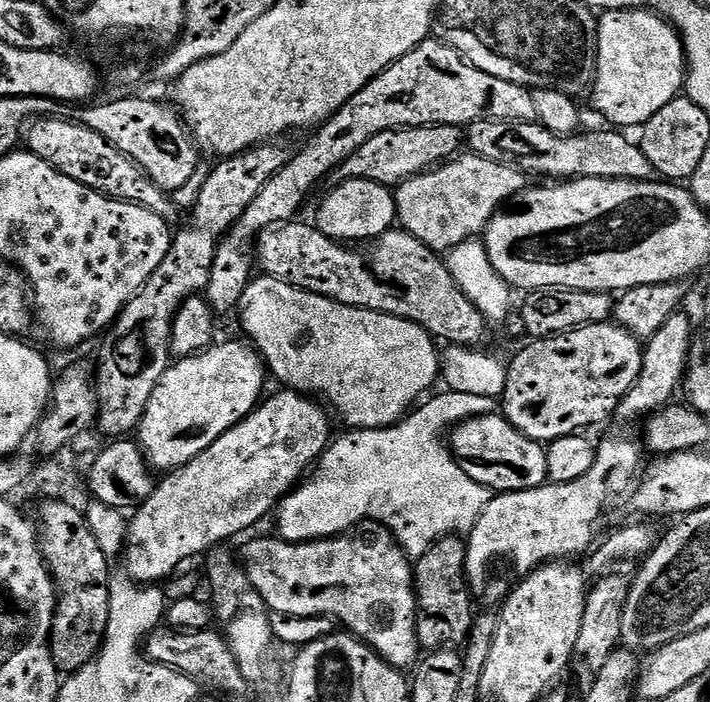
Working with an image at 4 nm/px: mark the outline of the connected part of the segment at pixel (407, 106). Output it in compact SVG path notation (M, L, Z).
M439 38L423 40L414 50L410 50L410 54L398 58L398 62L379 72L365 88L358 90L358 94L354 94L354 98L350 98L347 104L342 105L329 120L325 120L315 129L316 137L301 152L297 151L288 161L288 165L281 172L276 172L274 178L270 178L270 182L266 182L266 186L262 186L262 194L258 194L258 198L254 198L254 202L246 206L246 214L242 214L239 222L216 245L212 281L206 289L206 299L211 304L213 313L221 314L220 312L228 312L231 308L232 311L239 309L240 299L246 286L254 278L254 265L257 263L256 245L252 239L259 237L260 233L265 232L267 228L295 221L296 211L303 206L304 199L315 190L316 183L323 176L331 177L336 167L346 162L346 158L350 158L350 154L354 154L354 150L358 150L362 142L370 142L374 134L382 134L386 130L395 128L417 128L423 124L467 126L475 124L478 120L535 121L536 106L532 92L520 84L506 82L502 78L494 78L494 74L486 74L478 70L458 49L451 48Z

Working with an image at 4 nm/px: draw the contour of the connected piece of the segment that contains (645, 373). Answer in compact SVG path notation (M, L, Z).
M678 310L666 322L662 322L660 329L653 336L647 337L644 350L642 370L630 386L630 390L622 398L622 402L616 408L616 416L640 416L647 418L652 413L665 408L673 403L676 387L681 387L686 376L686 369L690 363L692 348L692 324L683 316L683 311Z

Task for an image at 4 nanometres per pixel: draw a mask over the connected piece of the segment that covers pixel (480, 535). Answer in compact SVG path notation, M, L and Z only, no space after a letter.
M608 436L604 441L599 441L594 466L590 466L590 470L586 470L586 474L582 474L582 478L578 478L574 482L562 482L561 484L549 482L541 488L493 495L489 499L486 510L482 510L478 522L466 536L468 554L465 571L468 574L469 585L476 586L476 584L486 583L488 571L499 560L509 560L514 571L520 572L519 574L527 574L533 572L541 564L564 562L569 558L576 558L579 552L586 551L585 553L587 553L593 547L592 539L596 536L596 527L599 526L600 519L603 518L604 511L608 508L608 503L615 496L622 495L624 491L627 493L637 483L638 477L641 475L646 452L641 441L637 437L636 440L632 436Z

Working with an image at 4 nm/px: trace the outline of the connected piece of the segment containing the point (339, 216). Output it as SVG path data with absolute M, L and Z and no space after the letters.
M373 180L339 182L316 212L315 227L331 240L341 242L371 242L389 231L398 220L398 200L385 185Z

